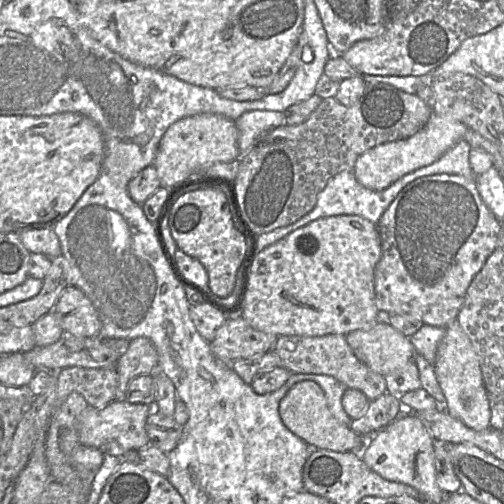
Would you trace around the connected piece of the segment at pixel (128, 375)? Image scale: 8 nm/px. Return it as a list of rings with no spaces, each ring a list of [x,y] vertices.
[[[138,337],[130,341],[127,351],[115,365],[119,377],[116,400],[123,399],[130,382],[138,376],[149,375],[158,369],[159,356],[152,341]]]

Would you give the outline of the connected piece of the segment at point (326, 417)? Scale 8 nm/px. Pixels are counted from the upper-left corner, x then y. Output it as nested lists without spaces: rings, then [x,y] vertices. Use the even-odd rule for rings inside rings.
[[[313,381],[296,383],[281,399],[279,415],[283,424],[309,447],[335,452],[358,452],[367,444],[367,437],[355,434],[350,426],[340,423],[331,414],[322,389]]]

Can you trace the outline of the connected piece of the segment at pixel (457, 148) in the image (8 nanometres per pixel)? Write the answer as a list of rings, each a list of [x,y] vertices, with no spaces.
[[[465,140],[459,141],[432,164],[402,176],[401,179],[404,179],[403,184],[414,180],[416,177],[434,174],[455,174],[473,179],[476,182],[476,175],[469,162],[470,150],[471,146]]]

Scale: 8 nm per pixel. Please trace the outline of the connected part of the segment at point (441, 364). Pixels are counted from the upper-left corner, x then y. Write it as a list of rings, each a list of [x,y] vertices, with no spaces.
[[[457,320],[445,328],[445,335],[437,347],[434,369],[446,399],[443,409],[475,431],[489,428],[491,401],[484,386],[479,358]]]

